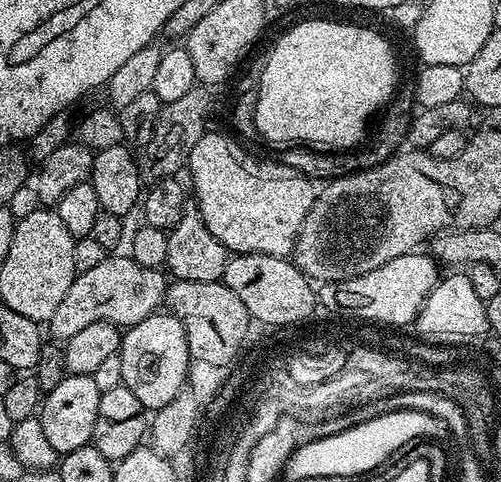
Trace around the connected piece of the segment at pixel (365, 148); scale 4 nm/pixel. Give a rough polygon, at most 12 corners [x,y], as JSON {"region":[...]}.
{"region":[[398,88],[360,145],[322,151],[293,143],[280,164],[304,177],[345,177],[406,144],[415,98]]}

